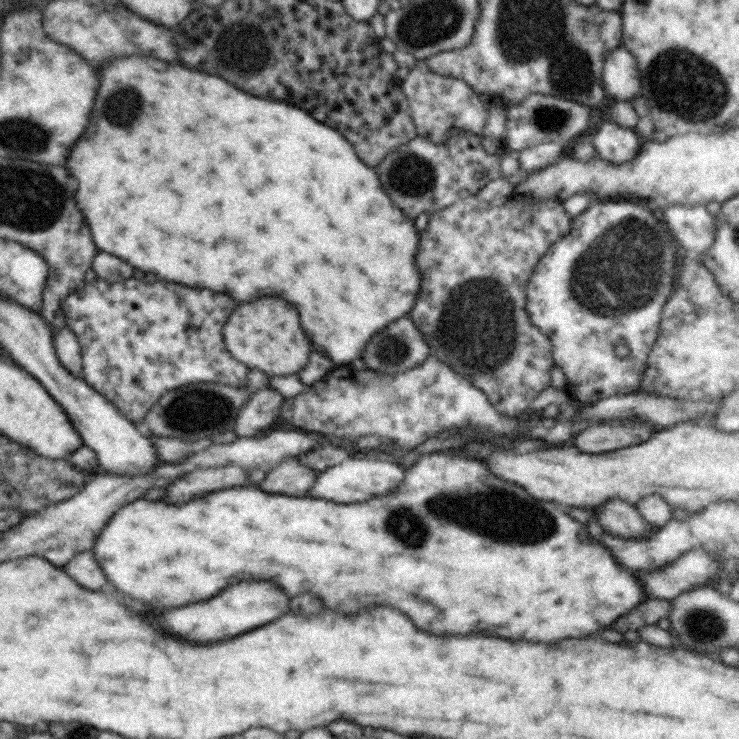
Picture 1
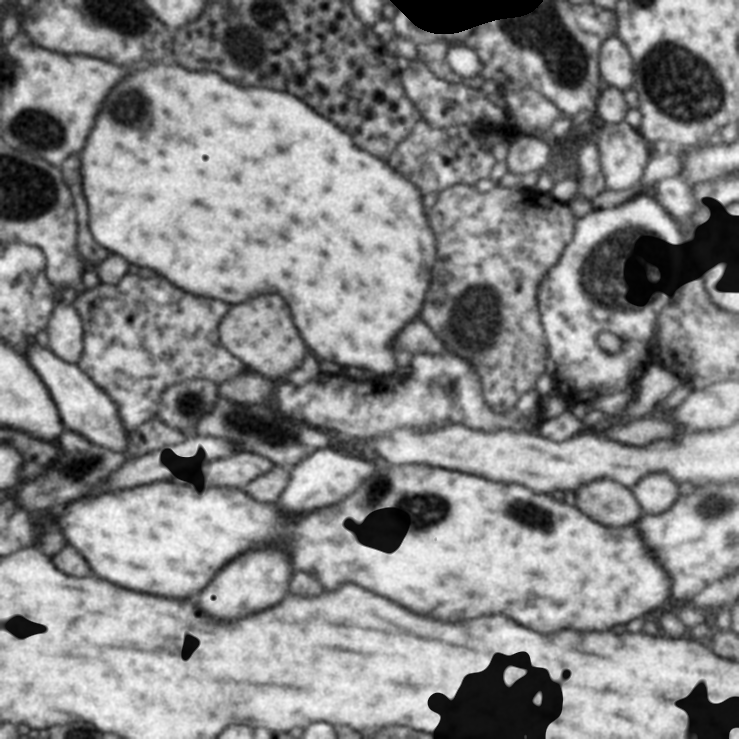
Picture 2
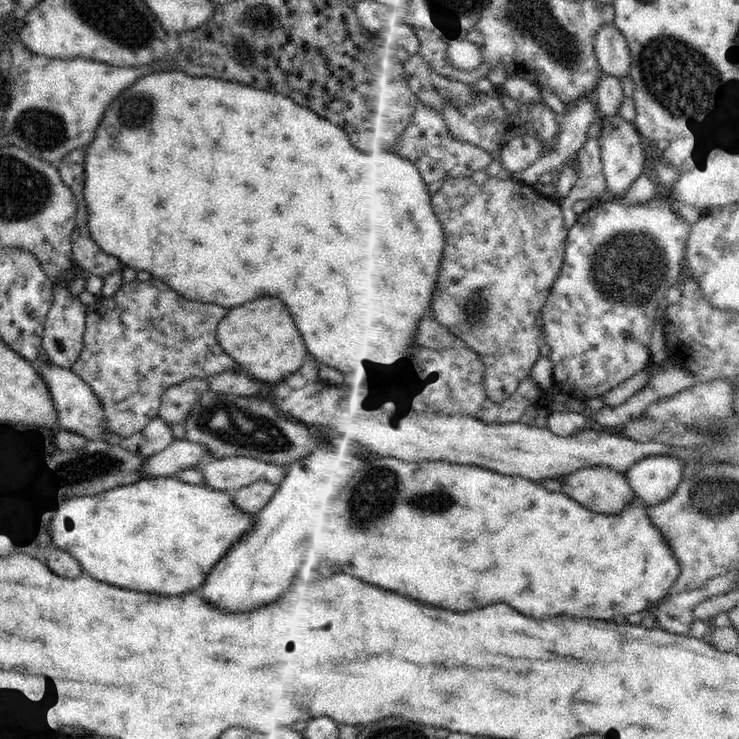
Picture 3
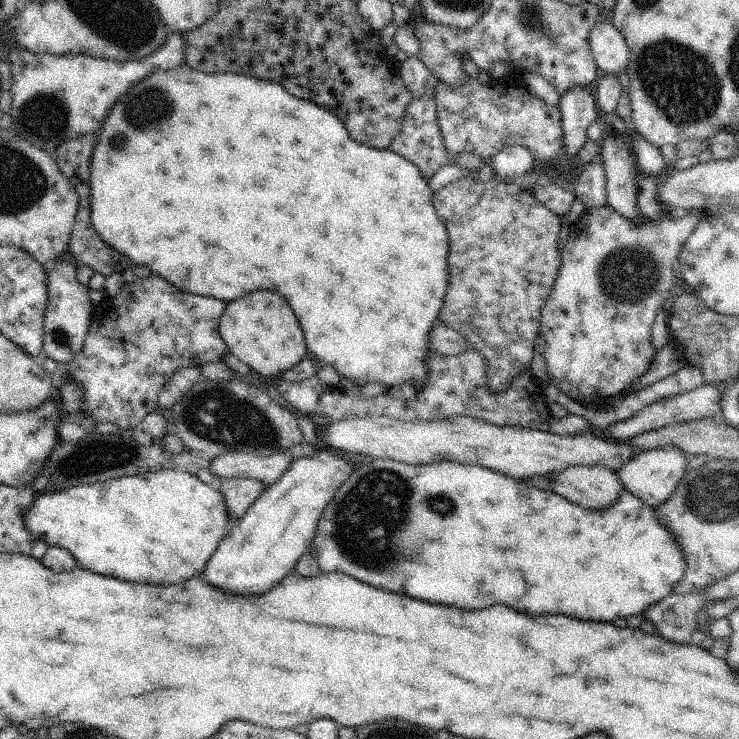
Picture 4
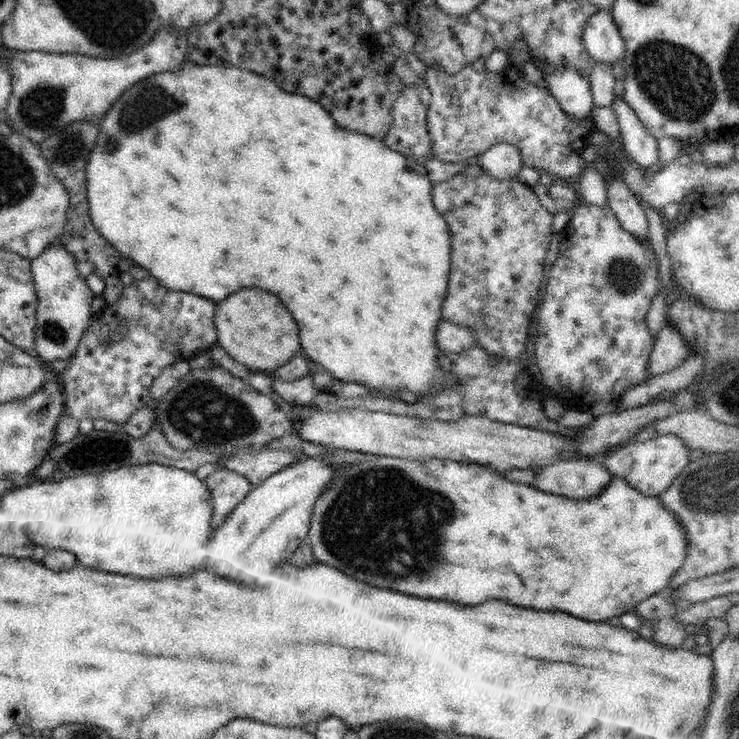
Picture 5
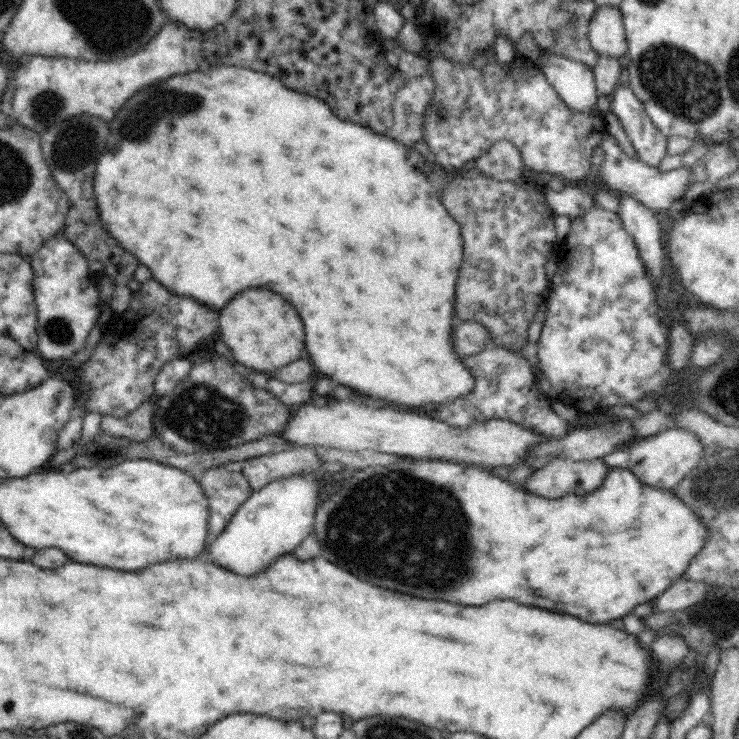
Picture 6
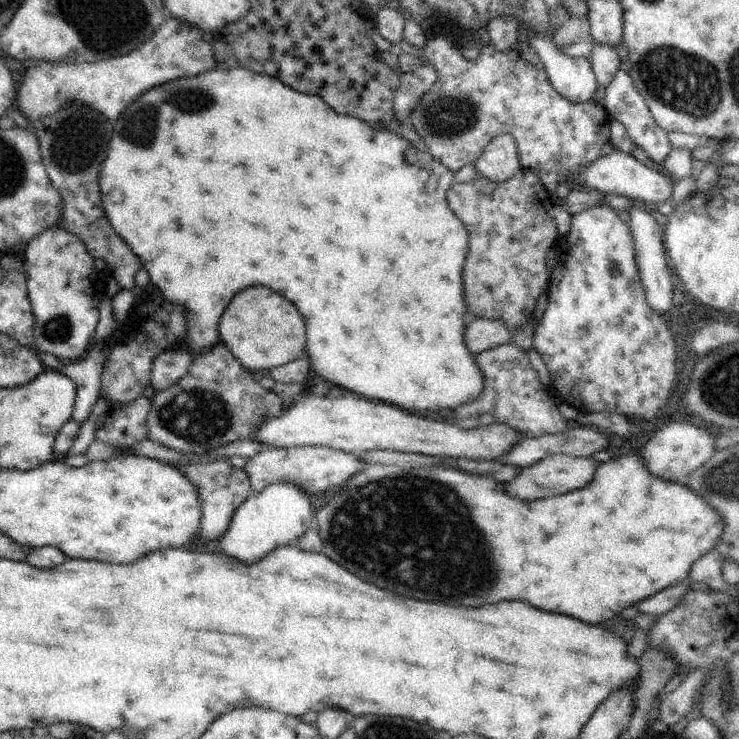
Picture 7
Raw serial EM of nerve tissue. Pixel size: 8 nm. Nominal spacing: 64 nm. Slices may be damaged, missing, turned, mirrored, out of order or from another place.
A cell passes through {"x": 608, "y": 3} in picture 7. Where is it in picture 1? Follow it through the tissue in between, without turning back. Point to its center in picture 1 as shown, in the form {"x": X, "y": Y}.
{"x": 621, "y": 77}

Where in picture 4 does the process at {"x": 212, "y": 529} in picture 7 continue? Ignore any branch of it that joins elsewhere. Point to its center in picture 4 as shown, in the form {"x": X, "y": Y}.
{"x": 240, "y": 494}

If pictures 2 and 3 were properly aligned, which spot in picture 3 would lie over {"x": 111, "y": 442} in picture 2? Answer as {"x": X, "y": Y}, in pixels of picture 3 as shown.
{"x": 110, "y": 446}

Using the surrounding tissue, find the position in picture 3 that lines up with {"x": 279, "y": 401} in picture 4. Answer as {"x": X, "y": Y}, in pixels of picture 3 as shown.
{"x": 278, "y": 405}

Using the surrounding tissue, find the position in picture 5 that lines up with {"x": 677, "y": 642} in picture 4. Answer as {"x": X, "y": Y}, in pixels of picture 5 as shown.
{"x": 672, "y": 640}

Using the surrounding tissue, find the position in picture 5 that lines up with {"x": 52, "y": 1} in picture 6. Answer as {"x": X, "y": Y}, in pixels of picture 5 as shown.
{"x": 47, "y": 0}

